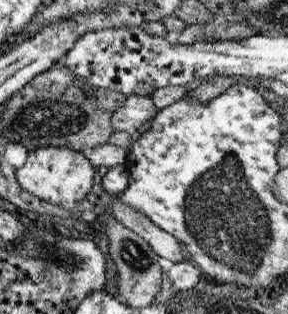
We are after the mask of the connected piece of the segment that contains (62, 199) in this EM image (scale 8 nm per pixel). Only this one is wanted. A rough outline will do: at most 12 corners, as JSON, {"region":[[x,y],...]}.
{"region":[[43,147],[16,169],[24,191],[66,209],[91,192],[82,152]]}

